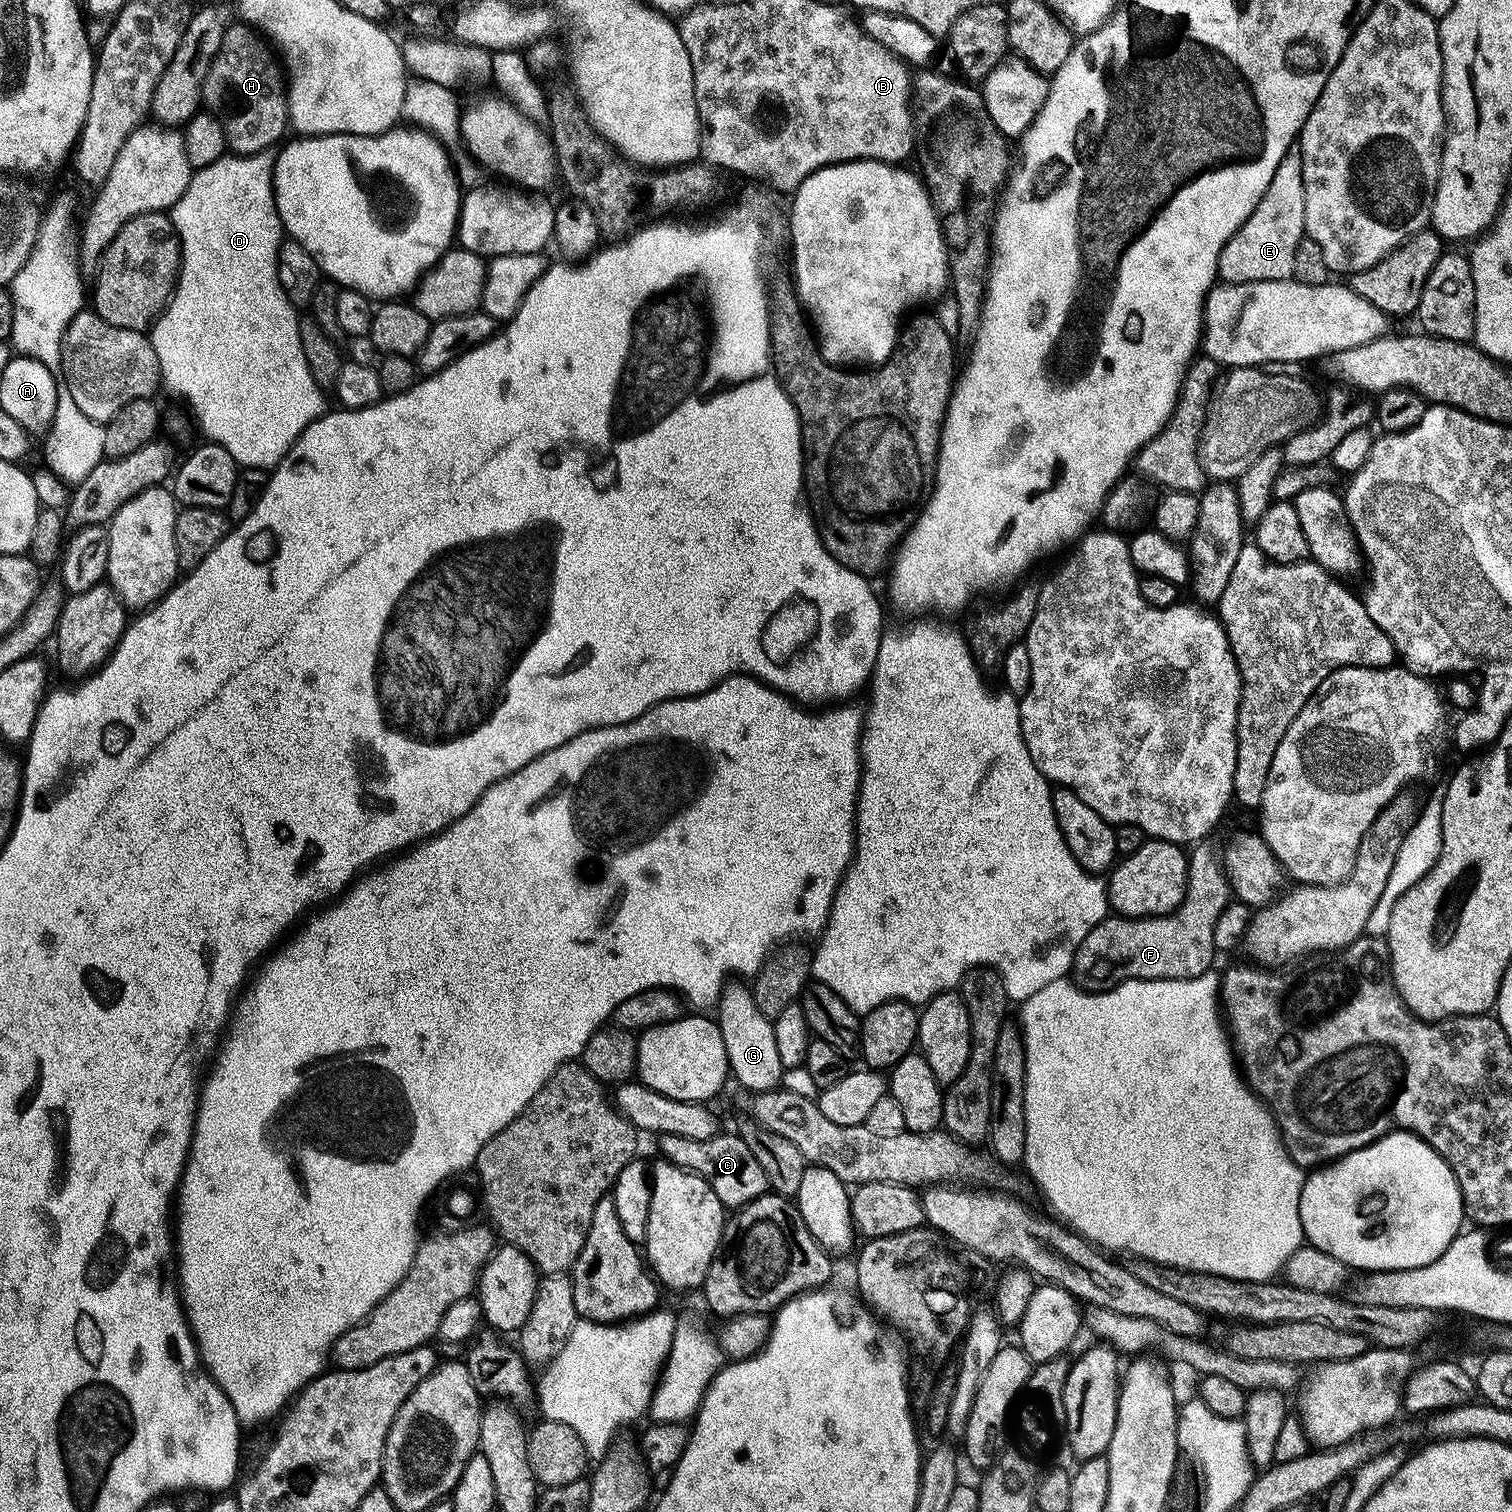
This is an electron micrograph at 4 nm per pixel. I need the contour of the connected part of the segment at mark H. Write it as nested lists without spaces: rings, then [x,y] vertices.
[[[236,22],[226,30],[222,46],[213,58],[204,79],[203,103],[223,120],[228,135],[228,146],[233,153],[254,156],[257,152],[269,151],[273,147],[271,144],[279,145],[285,139],[284,131],[289,131],[290,128],[286,72],[269,41],[257,29],[243,22]]]

